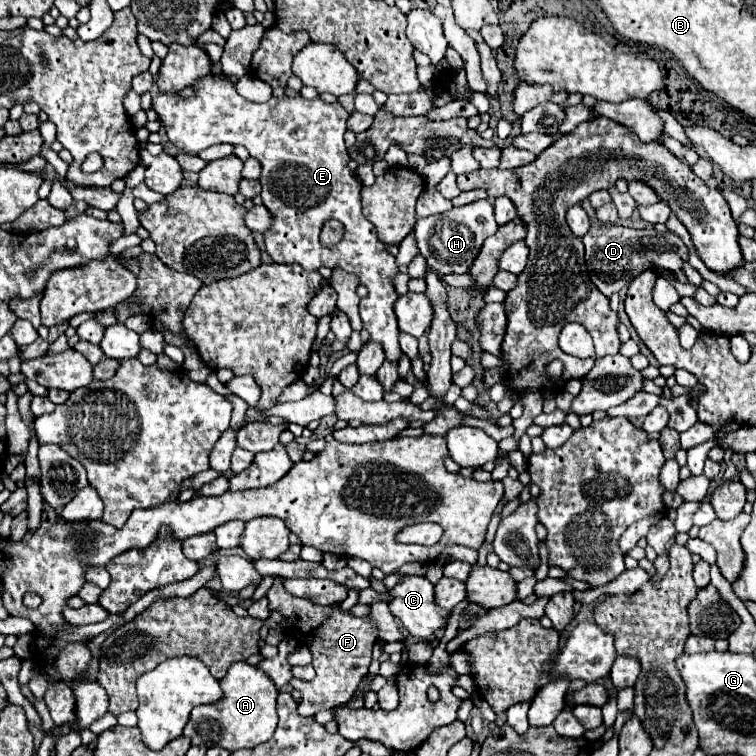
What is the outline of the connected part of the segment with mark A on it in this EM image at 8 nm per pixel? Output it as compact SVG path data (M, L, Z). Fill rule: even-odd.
M234 662L226 676L220 680L220 688L224 692L222 700L214 704L202 704L194 708L190 720L184 728L184 736L192 740L192 746L222 746L230 752L240 748L254 748L272 738L274 728L278 724L276 716L276 696L278 690L272 680L250 666L248 662Z

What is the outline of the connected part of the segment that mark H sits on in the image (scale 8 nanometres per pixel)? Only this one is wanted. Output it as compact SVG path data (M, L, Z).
M478 200L460 208L452 208L442 214L434 214L416 222L414 232L418 240L420 254L426 256L430 268L438 270L440 274L466 274L474 258L478 256L484 240L498 230L494 220L494 208L488 200Z

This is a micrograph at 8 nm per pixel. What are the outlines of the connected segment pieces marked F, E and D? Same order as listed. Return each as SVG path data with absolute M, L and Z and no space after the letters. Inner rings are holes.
M282 578L274 582L274 586L266 594L268 608L282 612L292 625L292 635L302 643L308 644L312 650L312 666L316 670L316 678L312 682L290 680L292 688L300 692L302 700L298 704L298 712L302 716L314 716L320 710L334 708L352 698L360 680L368 674L368 666L372 662L372 646L378 640L376 628L368 624L368 618L356 618L350 612L342 612L336 606L318 606L308 600L296 598L282 588Z
M212 74L212 76L206 76L206 78L210 78L210 86L208 86L208 84L202 84L202 86L198 88L198 94L196 94L194 98L190 98L190 100L180 100L180 98L176 98L174 94L160 94L160 96L158 96L158 100L156 100L156 112L160 114L160 120L162 120L164 128L166 128L166 134L168 134L168 138L170 138L170 142L172 142L174 146L182 148L182 150L188 152L188 154L198 154L198 152L206 150L208 146L222 144L222 142L228 142L228 144L234 144L234 146L236 146L236 144L246 146L246 150L250 152L250 156L254 156L254 158L262 164L262 174L260 174L262 194L260 194L260 196L262 196L264 206L274 214L274 224L272 224L272 228L264 234L266 250L268 250L268 254L272 256L272 260L278 262L278 264L300 264L300 266L302 266L304 270L308 270L308 272L314 272L314 270L318 270L318 268L322 268L322 266L328 266L328 268L342 268L342 270L346 270L346 272L350 272L350 274L356 274L356 276L360 278L360 284L364 284L364 286L368 288L368 296L366 296L364 300L360 300L360 318L362 318L364 328L370 332L370 342L380 344L382 350L384 350L384 354L386 354L386 360L394 360L394 364L398 364L400 358L402 358L402 350L400 350L400 344L398 344L398 324L396 324L396 314L394 314L394 304L396 304L396 300L398 300L398 292L396 292L394 282L392 282L394 276L398 274L398 264L396 264L396 258L394 258L392 254L388 254L388 250L386 250L386 246L382 244L382 240L378 240L378 234L376 234L374 224L364 218L362 208L360 208L360 188L362 188L362 186L360 186L360 182L354 178L354 174L348 170L348 160L350 160L350 158L348 158L348 154L346 154L346 144L344 144L344 132L346 132L348 112L346 112L338 102L326 104L326 102L320 100L320 98L304 100L302 96L296 96L296 98L288 98L288 96L284 96L284 98L272 98L270 102L256 104L256 102L248 102L246 98L242 98L242 96L236 92L236 88L234 88L232 82L228 82L228 80L224 80L224 78L216 78L214 74ZM328 218L338 218L338 220L344 222L344 226L346 226L346 236L342 238L342 242L340 242L336 248L324 248L324 246L320 244L320 240L318 240L322 222L328 220Z
M620 224L590 228L588 234L582 238L582 242L586 246L586 266L590 280L608 298L614 292L622 292L624 288L628 288L630 282L646 268L658 266L674 270L678 274L688 258L688 248L676 234L672 232L660 234L656 230L636 230Z

